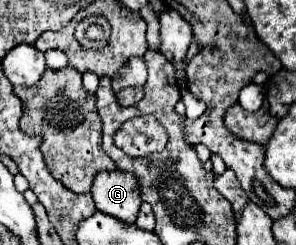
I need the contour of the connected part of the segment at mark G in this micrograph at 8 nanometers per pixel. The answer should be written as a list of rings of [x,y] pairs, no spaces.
[[[100,171],[92,183],[92,197],[96,209],[134,223],[140,209],[140,191],[134,173],[128,171]]]

